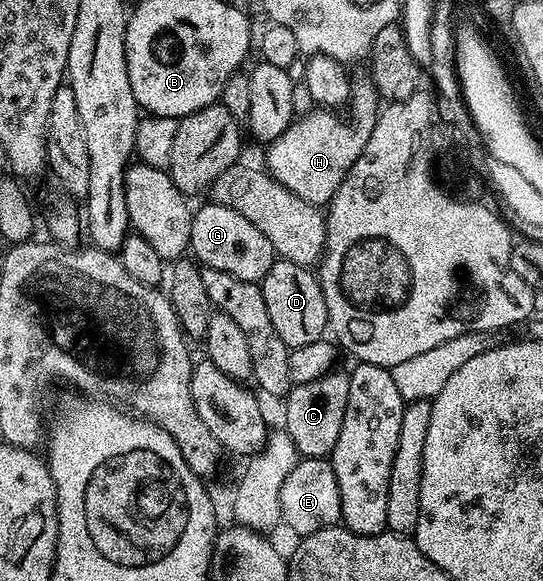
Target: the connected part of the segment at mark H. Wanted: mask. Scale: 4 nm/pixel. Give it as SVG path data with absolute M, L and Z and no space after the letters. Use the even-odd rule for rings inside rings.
M354 77L347 103L349 122L340 122L329 108L314 108L300 116L273 142L268 143L264 165L283 188L295 192L299 200L307 200L321 208L331 201L343 184L349 170L365 151L371 128L375 128L379 113L379 95L368 77Z

